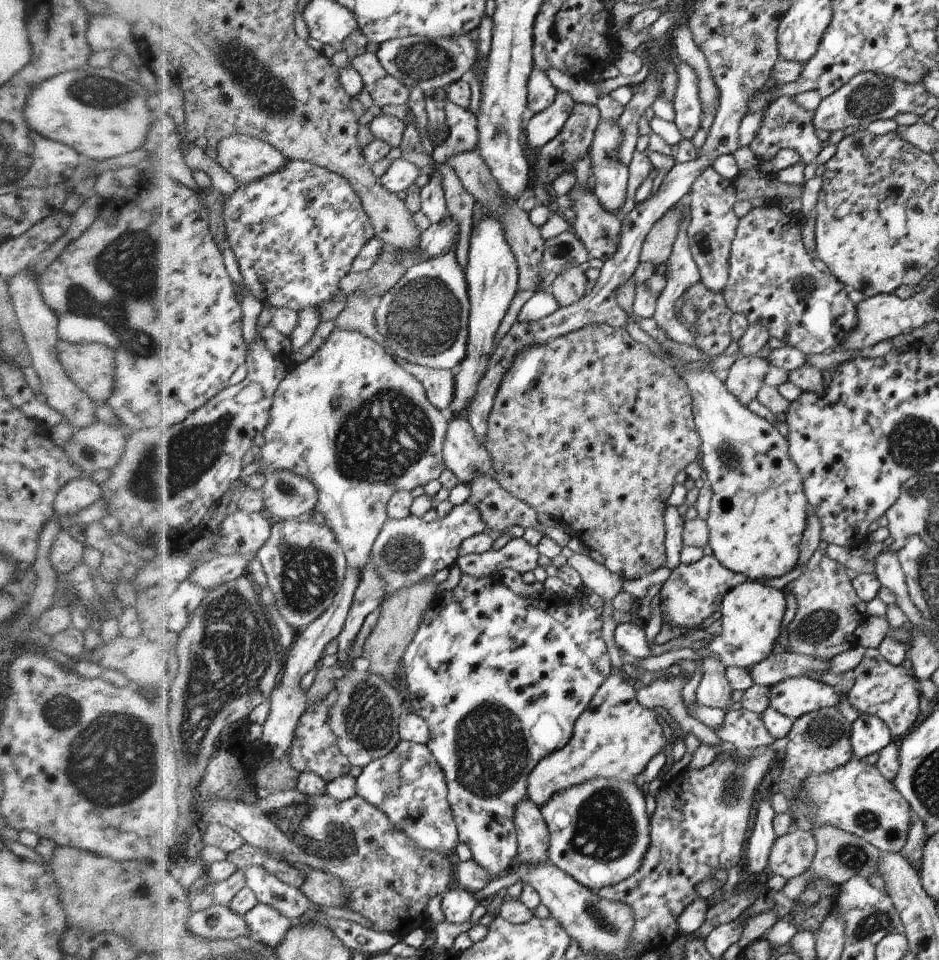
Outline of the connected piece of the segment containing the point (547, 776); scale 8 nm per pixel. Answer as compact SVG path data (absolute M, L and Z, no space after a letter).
M612 674L593 698L590 712L578 720L578 728L573 728L574 740L570 740L565 748L546 756L530 772L526 782L528 799L533 804L544 806L558 792L580 786L594 778L636 780L636 774L644 772L650 758L663 750L664 734L662 726L658 726L654 720L654 710L646 710L638 704L634 688L626 684L620 674Z

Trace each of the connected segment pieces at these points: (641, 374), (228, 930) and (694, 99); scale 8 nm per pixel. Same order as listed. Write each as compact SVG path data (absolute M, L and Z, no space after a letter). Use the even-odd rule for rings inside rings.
M588 324L575 332L552 338L544 344L532 344L520 350L508 372L504 374L494 407L488 418L486 450L494 466L493 478L515 498L526 502L535 513L550 515L558 523L571 529L572 537L582 540L589 550L599 552L604 558L604 566L610 572L618 574L622 580L639 579L666 564L664 548L664 510L666 500L674 488L674 478L680 470L696 460L700 452L700 438L696 434L697 424L692 414L692 398L688 386L674 368L650 351L648 346L640 344L626 329L615 328L608 324Z
M216 904L192 914L186 930L191 935L202 936L204 940L236 940L252 935L246 917L234 912L230 906Z
M681 62L676 66L676 74L678 74L677 92L672 98L672 106L676 113L674 123L680 130L683 139L690 140L694 134L701 128L701 111L700 86L698 85L698 76L694 72L694 68L686 62Z

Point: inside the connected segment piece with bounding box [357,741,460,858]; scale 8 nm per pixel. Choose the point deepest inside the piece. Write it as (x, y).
(409, 785)

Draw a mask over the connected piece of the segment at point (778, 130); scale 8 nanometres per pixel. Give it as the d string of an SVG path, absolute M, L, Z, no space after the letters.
M780 96L776 98L764 112L764 122L760 126L760 134L752 140L749 148L763 162L772 160L778 152L785 149L791 149L798 152L800 162L810 165L818 154L823 150L825 143L821 142L816 136L816 128L814 128L813 118L814 113L807 111L798 105L794 96Z

